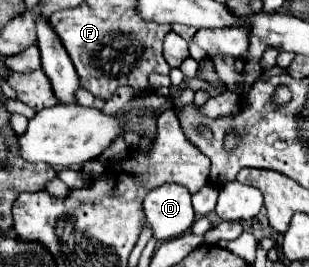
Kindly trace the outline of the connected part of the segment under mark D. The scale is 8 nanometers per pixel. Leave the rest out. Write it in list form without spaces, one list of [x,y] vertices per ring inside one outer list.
[[[161,185],[147,193],[145,201],[147,227],[153,229],[157,241],[183,235],[195,221],[191,193],[183,185]]]

